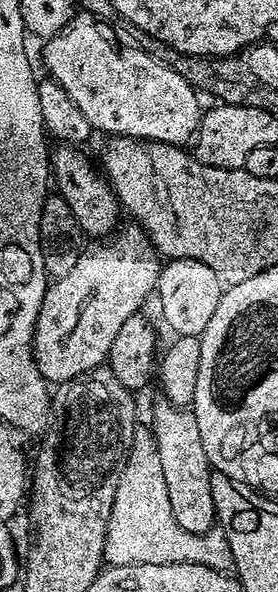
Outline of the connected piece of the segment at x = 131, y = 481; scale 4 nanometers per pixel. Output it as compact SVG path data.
M137 425L134 440L128 449L128 459L124 465L122 476L118 480L118 488L114 496L114 508L110 512L108 531L106 532L106 548L104 560L108 566L133 566L134 564L206 564L215 570L225 572L233 569L232 553L224 532L213 528L206 534L186 532L186 528L174 520L174 512L170 512L170 496L166 496L166 480L162 480L162 460L158 460L158 448L152 439L151 429L147 425Z

